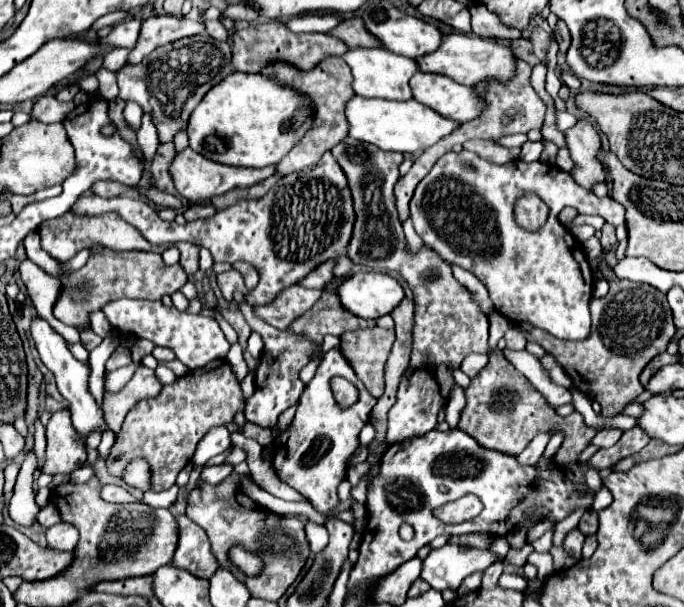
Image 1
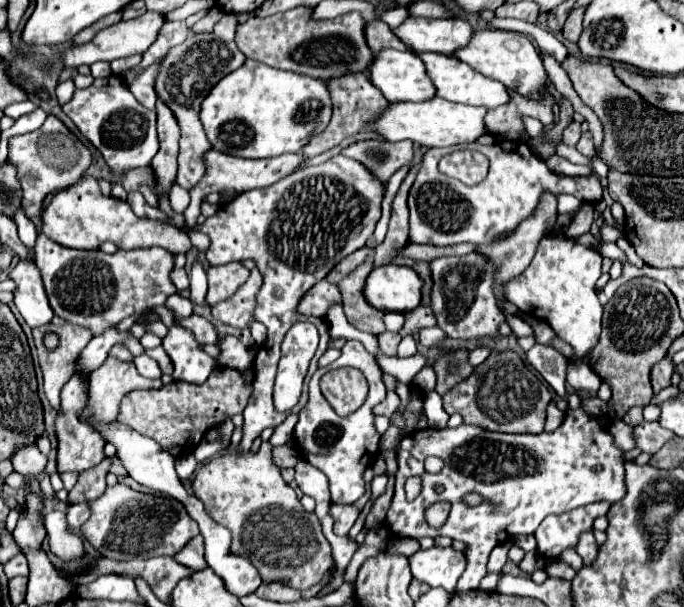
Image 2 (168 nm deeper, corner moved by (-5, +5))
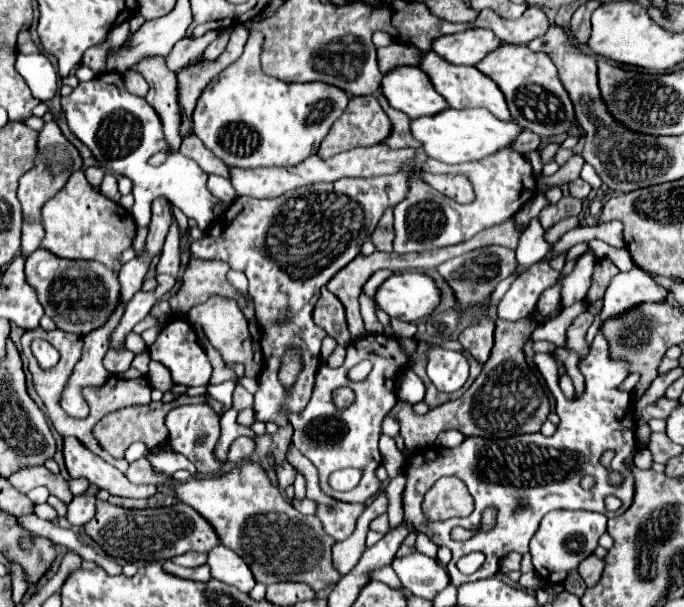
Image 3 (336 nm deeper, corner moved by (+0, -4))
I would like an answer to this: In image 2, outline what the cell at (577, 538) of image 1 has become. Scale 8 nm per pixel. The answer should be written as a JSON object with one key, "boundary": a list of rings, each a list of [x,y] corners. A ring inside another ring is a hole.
{"boundary":[[[587,532],[585,536],[581,536],[581,544],[577,544],[577,552],[579,552],[579,556],[583,558],[585,564],[593,564],[595,562],[597,552],[599,552],[599,546],[597,546],[593,534]]]}

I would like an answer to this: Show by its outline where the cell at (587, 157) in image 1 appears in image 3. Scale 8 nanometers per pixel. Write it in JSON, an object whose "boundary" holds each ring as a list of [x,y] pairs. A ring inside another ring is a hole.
{"boundary":[[[574,155],[566,165],[562,165],[562,167],[558,169],[558,173],[554,173],[552,177],[544,177],[544,181],[546,181],[546,183],[550,183],[550,185],[570,183],[572,179],[576,179],[576,177],[578,177],[578,173],[580,173],[582,165],[584,165],[584,159],[582,159],[580,155]]]}

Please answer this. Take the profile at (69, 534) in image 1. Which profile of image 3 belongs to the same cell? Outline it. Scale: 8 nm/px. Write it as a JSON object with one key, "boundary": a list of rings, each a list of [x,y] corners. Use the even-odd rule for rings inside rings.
{"boundary":[[[76,495],[76,497],[70,501],[70,505],[68,505],[66,519],[68,519],[74,527],[84,527],[84,525],[94,517],[94,501],[96,501],[96,497]]]}

